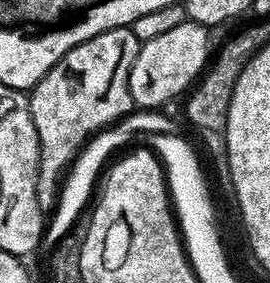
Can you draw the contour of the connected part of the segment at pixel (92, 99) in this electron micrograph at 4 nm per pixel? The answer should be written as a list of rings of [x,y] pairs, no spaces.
[[[130,27],[110,28],[73,50],[69,50],[36,82],[29,92],[29,110],[33,114],[33,126],[39,135],[39,173],[37,174],[37,202],[44,210],[51,210],[59,202],[61,185],[76,157],[84,149],[89,138],[108,126],[122,120],[132,111],[129,90],[129,70],[139,53],[139,40]]]

